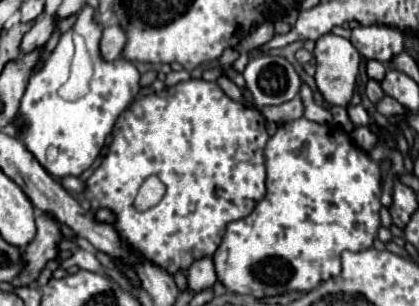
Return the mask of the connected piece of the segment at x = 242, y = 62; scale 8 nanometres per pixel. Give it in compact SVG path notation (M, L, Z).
M262 22L260 26L256 26L256 30L252 30L240 44L238 44L238 50L240 50L240 58L232 64L232 68L236 70L236 72L242 72L244 70L244 66L246 66L246 62L250 60L250 50L252 48L258 48L258 46L262 46L262 44L266 44L270 38L274 36L274 24L272 22Z

